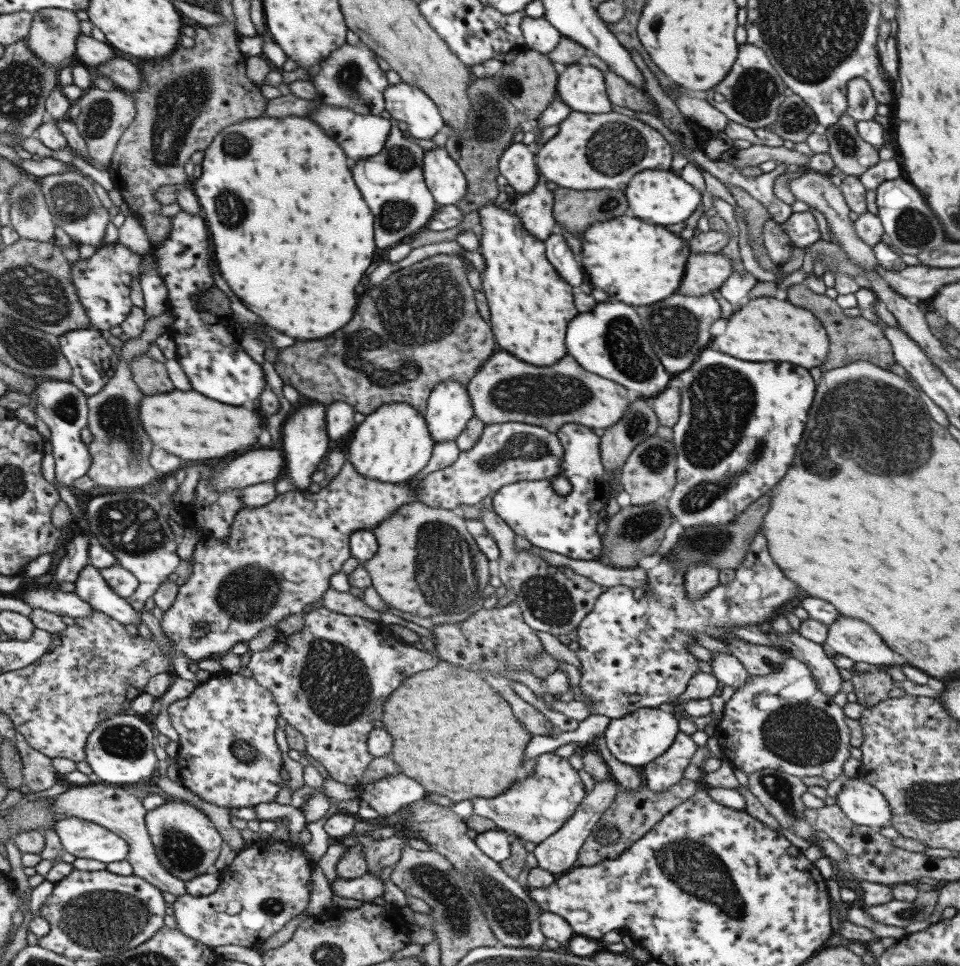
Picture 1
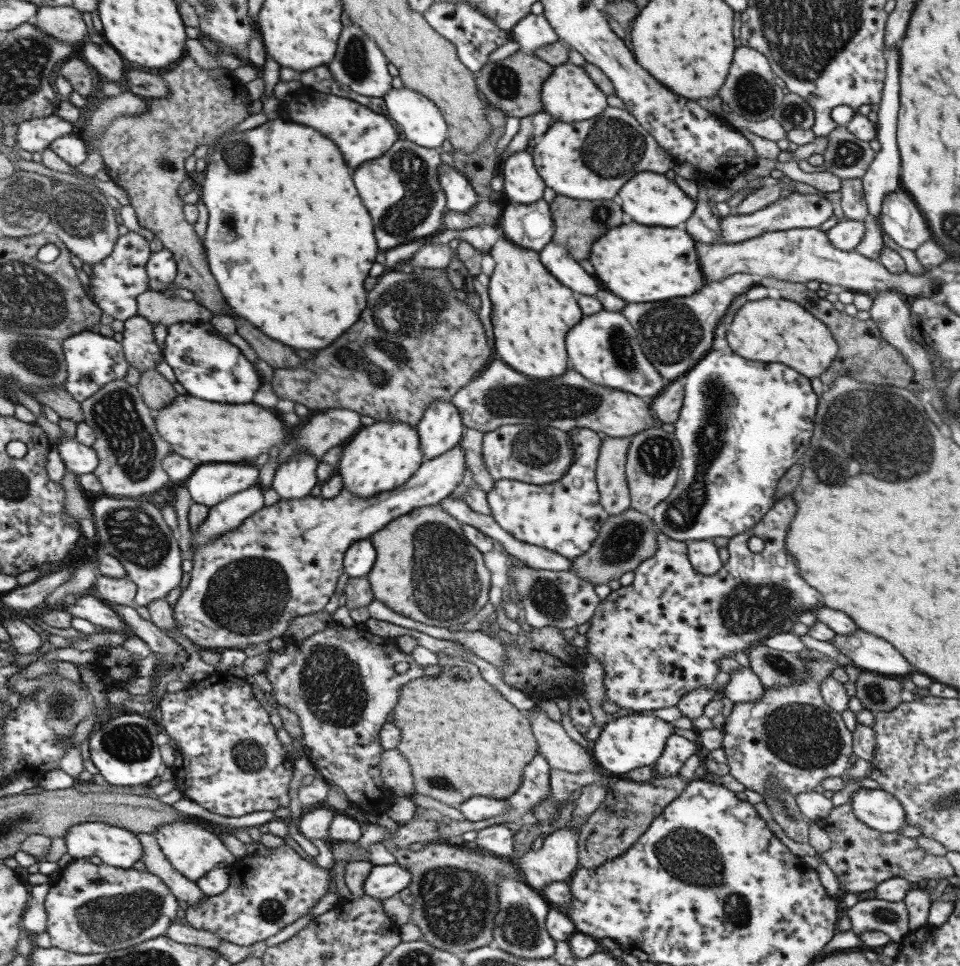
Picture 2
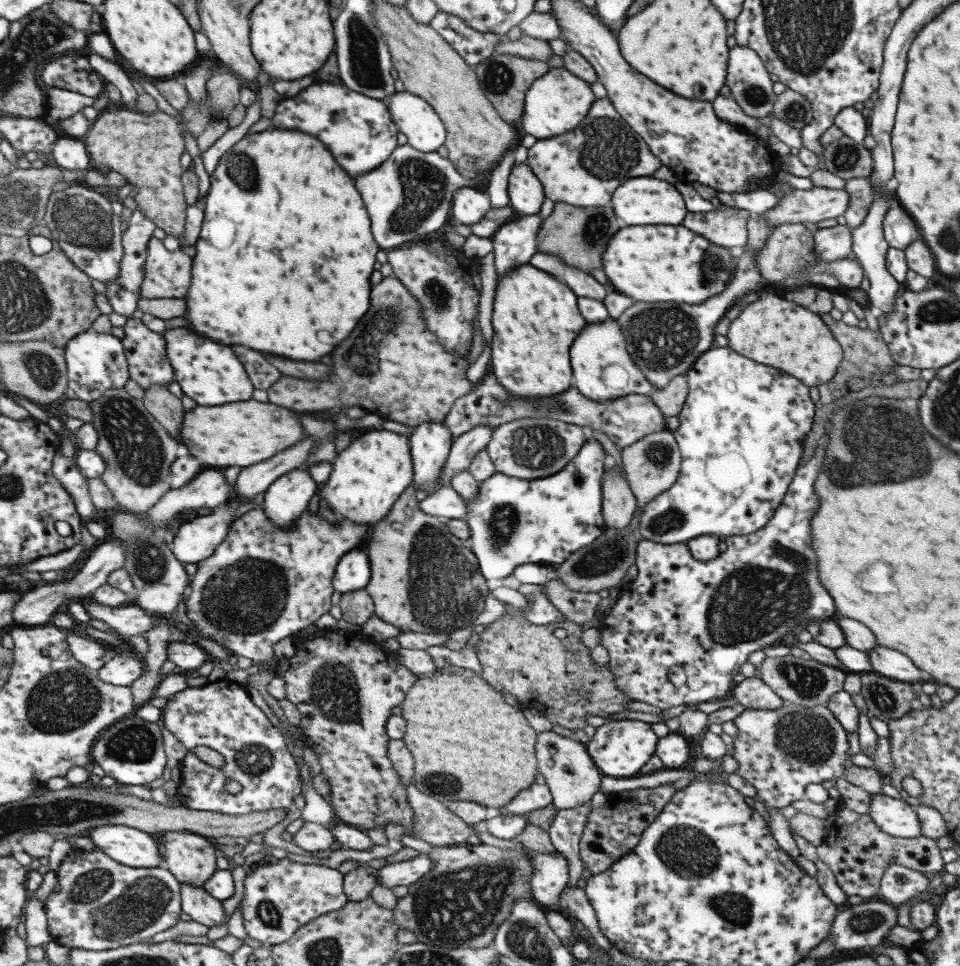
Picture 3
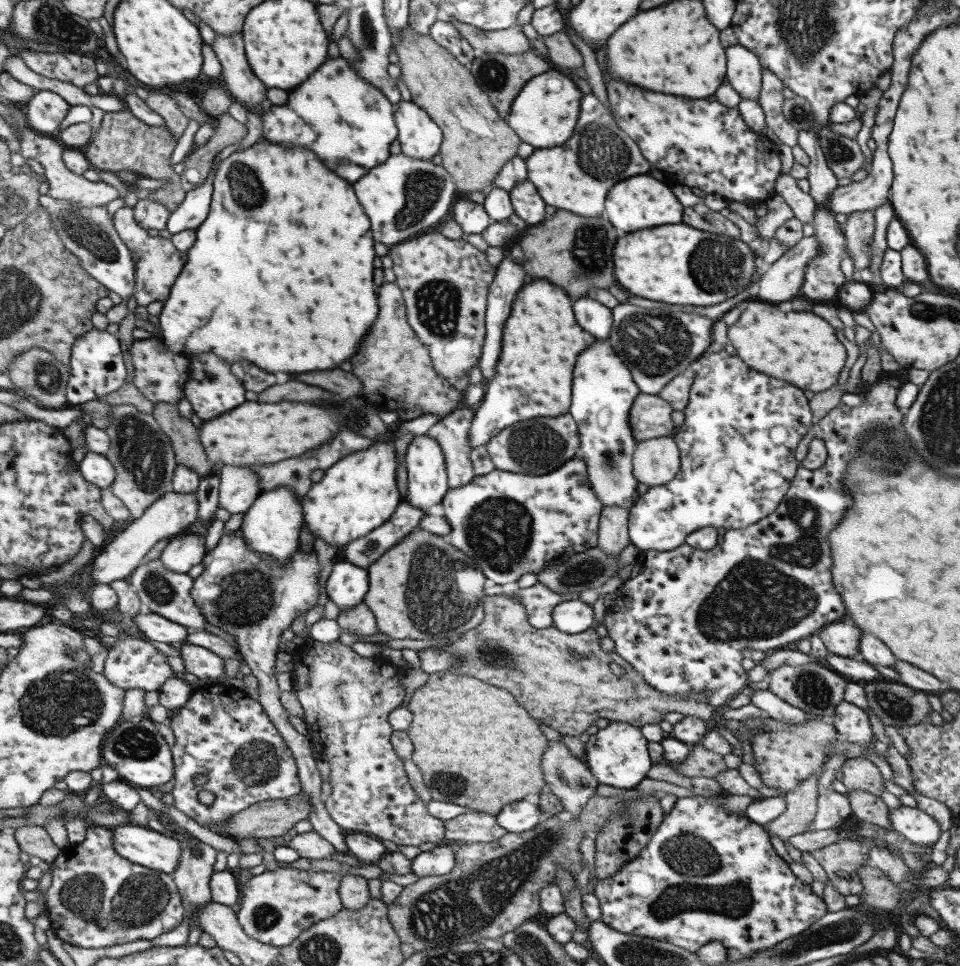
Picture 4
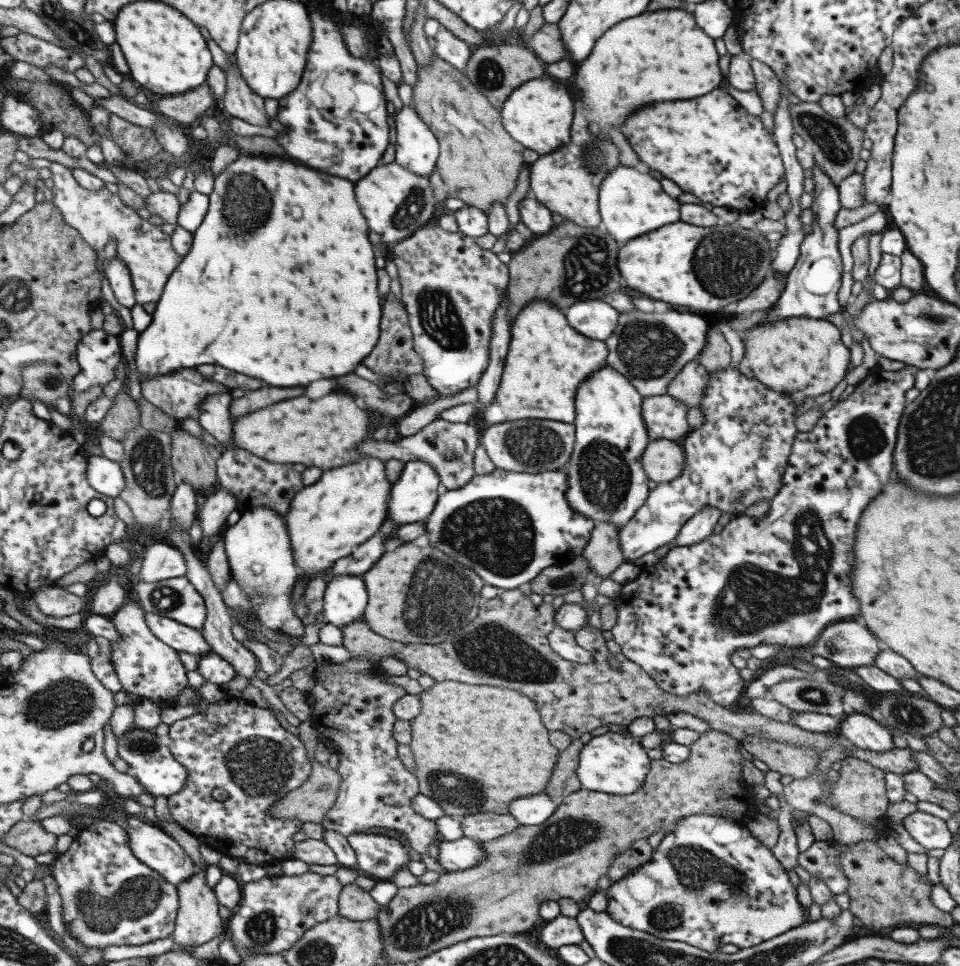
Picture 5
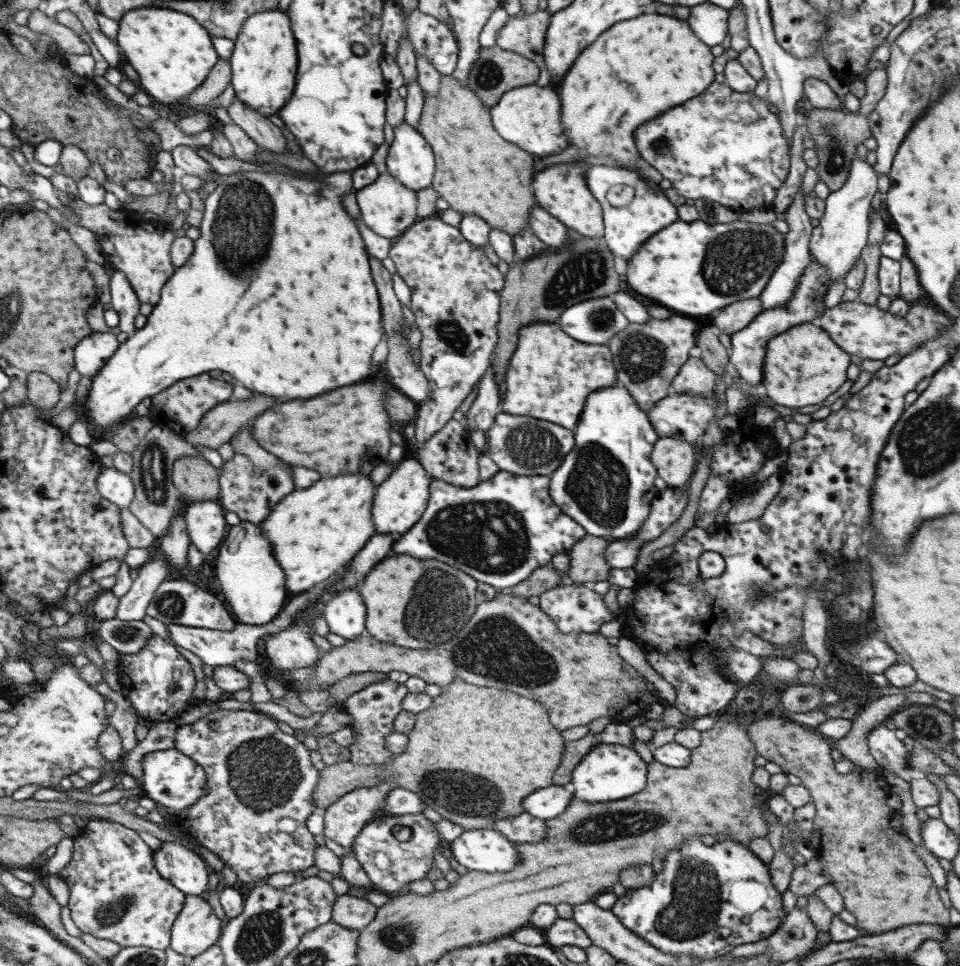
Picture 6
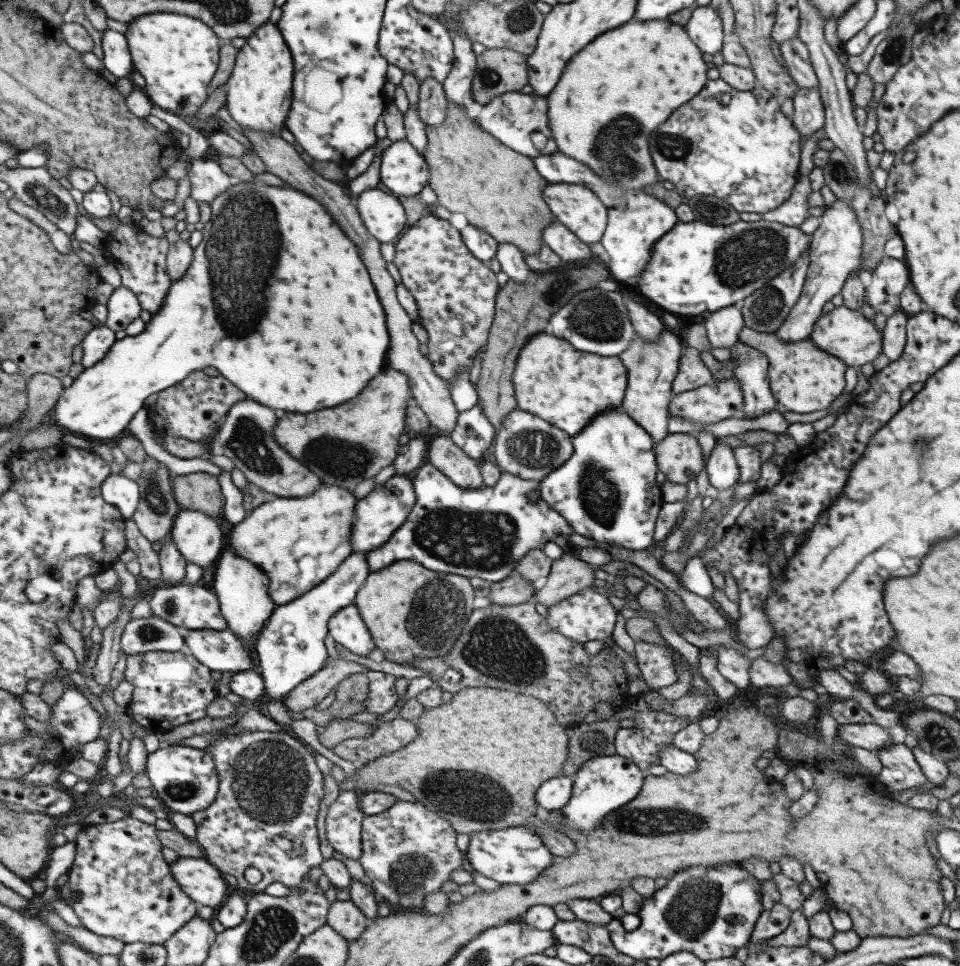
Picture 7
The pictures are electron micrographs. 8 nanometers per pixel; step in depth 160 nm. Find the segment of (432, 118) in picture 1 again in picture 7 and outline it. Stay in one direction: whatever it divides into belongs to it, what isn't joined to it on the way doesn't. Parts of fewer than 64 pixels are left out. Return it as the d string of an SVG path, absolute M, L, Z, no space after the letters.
M407 139L393 141L380 156L379 178L391 193L410 197L428 184L428 166Z

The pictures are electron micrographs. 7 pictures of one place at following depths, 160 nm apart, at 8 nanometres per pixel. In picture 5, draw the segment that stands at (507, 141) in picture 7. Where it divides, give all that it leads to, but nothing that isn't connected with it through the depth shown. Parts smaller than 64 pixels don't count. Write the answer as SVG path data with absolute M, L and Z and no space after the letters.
M539 77L515 87L511 94L507 95L499 114L503 128L513 140L517 140L521 146L533 150L538 155L544 155L569 142L573 105L571 94L561 82L551 77Z

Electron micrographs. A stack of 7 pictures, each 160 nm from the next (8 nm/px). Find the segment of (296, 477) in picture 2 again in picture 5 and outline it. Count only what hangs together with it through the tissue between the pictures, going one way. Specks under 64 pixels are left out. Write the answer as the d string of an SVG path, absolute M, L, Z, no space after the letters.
M266 506L242 509L236 523L225 527L221 535L229 577L252 602L260 624L283 635L300 637L304 626L293 614L289 598L298 576L283 515Z

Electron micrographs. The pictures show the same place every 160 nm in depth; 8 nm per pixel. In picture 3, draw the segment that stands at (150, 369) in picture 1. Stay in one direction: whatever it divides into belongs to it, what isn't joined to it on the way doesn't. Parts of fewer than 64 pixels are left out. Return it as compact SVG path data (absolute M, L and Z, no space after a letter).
M149 386L144 390L142 404L144 409L173 438L177 438L179 424L181 424L181 414L183 414L179 398L171 394L165 387Z

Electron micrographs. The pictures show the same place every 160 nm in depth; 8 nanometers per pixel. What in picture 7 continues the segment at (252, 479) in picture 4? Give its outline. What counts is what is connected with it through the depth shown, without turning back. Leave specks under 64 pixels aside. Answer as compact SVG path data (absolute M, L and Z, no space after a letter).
M180 509L175 515L170 530L170 538L187 563L197 564L197 566L202 567L210 565L215 558L218 558L222 546L226 541L226 527L223 522L218 519L219 518L214 519L198 510Z

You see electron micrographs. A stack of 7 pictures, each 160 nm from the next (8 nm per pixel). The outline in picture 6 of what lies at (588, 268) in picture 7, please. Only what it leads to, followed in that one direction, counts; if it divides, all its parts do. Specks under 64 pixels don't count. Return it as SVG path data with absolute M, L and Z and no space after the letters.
M601 238L571 239L563 248L549 248L531 258L509 263L499 296L498 321L495 326L497 343L489 366L493 370L493 380L498 384L500 396L507 362L515 350L519 330L523 326L535 324L536 320L553 323L572 304L617 293L617 284L619 280L613 268L613 254L605 248Z

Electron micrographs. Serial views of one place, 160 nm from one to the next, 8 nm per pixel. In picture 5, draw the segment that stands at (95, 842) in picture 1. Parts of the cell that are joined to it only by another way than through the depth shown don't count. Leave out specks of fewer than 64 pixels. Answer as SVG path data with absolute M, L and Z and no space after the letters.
M130 816L126 822L127 828L125 828L125 832L127 832L131 853L139 862L160 874L172 885L178 885L180 882L192 877L195 872L195 866L191 858L187 857L181 846L169 835L163 833L158 825L150 824L136 816Z

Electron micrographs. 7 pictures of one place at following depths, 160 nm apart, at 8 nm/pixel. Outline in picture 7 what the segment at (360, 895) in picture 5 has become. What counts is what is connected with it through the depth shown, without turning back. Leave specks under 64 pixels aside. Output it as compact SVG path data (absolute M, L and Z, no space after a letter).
M335 899L328 908L326 925L348 942L356 939L368 926L369 920L350 900Z

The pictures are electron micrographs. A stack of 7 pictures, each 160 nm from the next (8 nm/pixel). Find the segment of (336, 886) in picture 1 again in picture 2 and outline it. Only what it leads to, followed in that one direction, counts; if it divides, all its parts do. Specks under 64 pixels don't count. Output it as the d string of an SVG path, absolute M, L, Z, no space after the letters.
M395 863L373 865L362 884L363 895L381 901L383 898L397 895L409 884L410 878L409 871Z

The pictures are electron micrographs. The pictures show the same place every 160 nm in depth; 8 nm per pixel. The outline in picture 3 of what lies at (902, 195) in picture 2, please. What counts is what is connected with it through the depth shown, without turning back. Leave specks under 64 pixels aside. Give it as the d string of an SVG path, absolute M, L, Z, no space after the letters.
M898 202L886 210L882 218L882 229L888 246L900 251L919 239L921 233L912 216Z

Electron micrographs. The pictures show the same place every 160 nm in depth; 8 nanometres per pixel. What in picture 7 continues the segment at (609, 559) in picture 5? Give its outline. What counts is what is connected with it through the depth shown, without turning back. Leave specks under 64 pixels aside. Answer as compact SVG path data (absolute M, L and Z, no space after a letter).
M565 549L559 559L552 561L550 572L538 585L534 592L534 603L551 606L561 602L578 590L591 587L594 580L594 569L578 559L574 552Z

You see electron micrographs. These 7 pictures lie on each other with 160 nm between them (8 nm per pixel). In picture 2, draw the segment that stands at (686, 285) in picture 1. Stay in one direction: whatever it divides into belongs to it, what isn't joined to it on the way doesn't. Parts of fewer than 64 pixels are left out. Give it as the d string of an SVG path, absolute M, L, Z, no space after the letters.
M791 227L789 230L766 232L735 243L705 244L695 241L693 248L699 260L702 276L709 283L723 280L731 274L743 273L796 283L817 280L819 283L837 284L855 293L896 290L906 300L929 294L930 290L939 284L934 271L924 271L917 276L907 271L891 274L879 261L866 258L854 250L849 252L837 250L827 240L825 232L816 227Z

